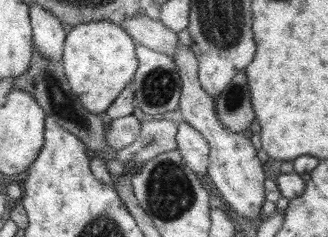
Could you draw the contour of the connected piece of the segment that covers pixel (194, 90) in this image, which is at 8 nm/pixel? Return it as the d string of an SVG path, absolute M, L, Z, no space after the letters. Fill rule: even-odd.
M179 43L172 56L179 70L181 82L181 98L179 109L182 118L195 128L208 141L210 164L207 176L210 176L212 184L220 192L222 198L240 217L251 220L262 210L266 201L264 190L263 162L258 159L257 150L252 141L243 133L230 132L216 116L215 99L202 87L198 78L199 64L194 52Z

